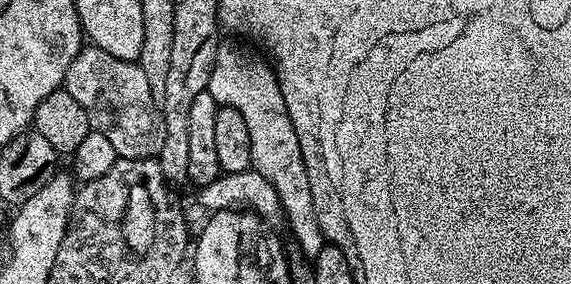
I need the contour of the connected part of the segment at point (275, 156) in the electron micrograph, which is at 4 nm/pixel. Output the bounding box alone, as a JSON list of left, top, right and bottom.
[207,48,326,260]

